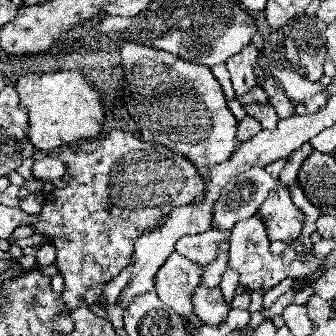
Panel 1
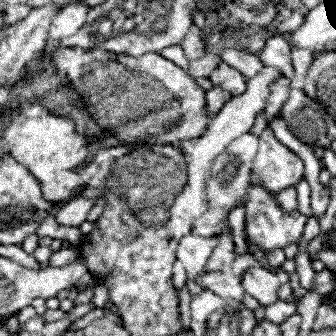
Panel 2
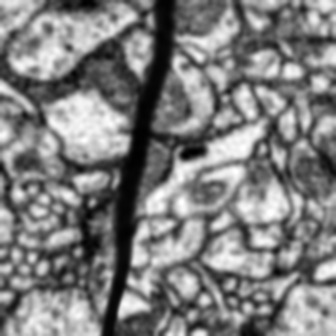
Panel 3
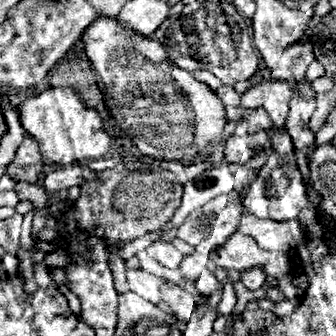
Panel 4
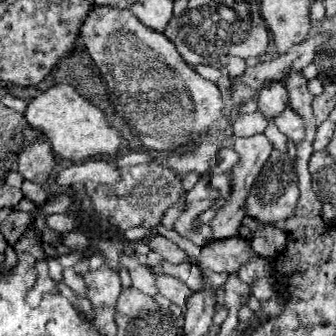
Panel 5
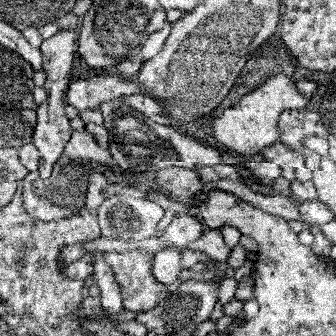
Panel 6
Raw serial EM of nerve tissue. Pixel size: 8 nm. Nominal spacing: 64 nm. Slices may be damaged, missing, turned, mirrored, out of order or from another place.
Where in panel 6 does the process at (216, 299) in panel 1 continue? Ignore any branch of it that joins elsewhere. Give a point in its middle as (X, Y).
(167, 263)

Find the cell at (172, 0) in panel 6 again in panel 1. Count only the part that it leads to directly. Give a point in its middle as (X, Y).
(127, 7)

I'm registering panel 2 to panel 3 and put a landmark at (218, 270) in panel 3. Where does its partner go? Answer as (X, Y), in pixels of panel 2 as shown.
(261, 247)

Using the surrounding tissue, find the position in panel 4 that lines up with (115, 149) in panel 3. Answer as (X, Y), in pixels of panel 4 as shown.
(84, 147)

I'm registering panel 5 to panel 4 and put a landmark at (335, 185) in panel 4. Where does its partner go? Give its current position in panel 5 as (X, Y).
(331, 188)

